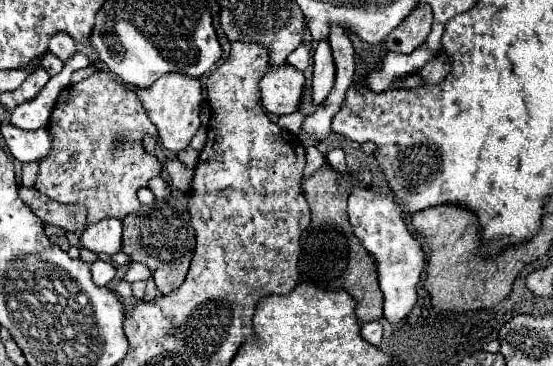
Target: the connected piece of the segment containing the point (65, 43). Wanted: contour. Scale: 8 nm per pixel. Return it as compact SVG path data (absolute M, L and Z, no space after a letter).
M56 34L50 40L50 52L56 54L62 62L68 62L72 54L76 52L76 44L72 44L72 38L66 34Z

